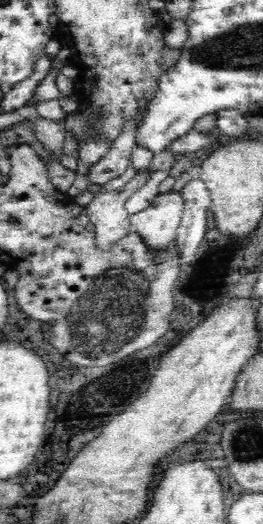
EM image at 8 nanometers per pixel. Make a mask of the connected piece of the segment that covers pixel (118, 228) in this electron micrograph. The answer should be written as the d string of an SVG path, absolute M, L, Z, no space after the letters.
M145 170L137 174L120 190L109 192L102 189L86 206L91 224L95 225L95 246L108 247L116 242L127 231L133 231L134 226L129 221L130 214L125 210L125 200L137 192L151 176L151 171Z

